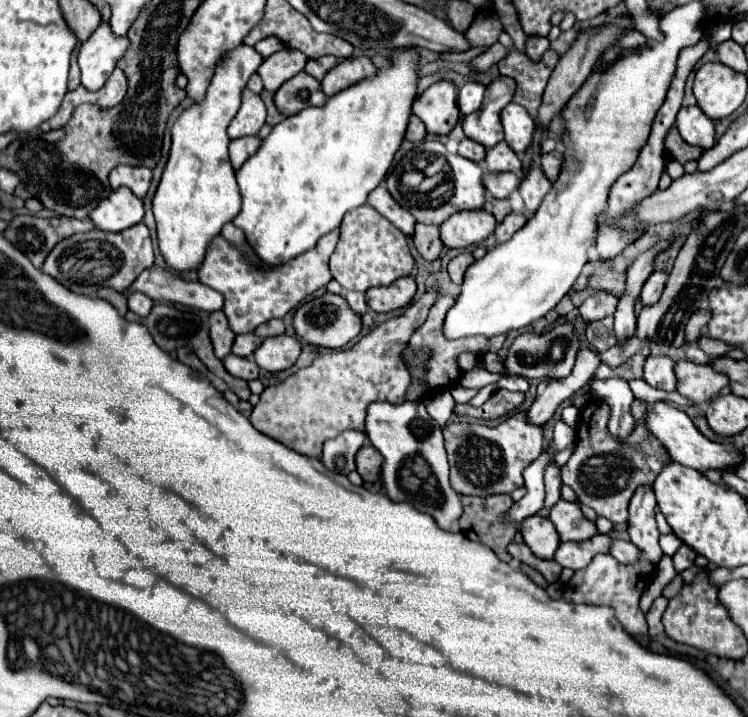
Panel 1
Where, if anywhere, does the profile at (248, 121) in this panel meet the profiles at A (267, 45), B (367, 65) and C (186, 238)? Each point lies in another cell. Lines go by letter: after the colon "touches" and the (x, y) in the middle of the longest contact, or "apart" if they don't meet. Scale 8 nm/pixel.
A: apart
B: apart
C: touches (235, 114)

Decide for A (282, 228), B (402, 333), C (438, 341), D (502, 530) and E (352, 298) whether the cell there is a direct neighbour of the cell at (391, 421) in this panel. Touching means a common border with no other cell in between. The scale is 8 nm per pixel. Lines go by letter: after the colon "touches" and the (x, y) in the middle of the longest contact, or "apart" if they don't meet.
A: apart
B: touches (379, 400)
C: touches (414, 400)
D: touches (461, 514)
E: apart

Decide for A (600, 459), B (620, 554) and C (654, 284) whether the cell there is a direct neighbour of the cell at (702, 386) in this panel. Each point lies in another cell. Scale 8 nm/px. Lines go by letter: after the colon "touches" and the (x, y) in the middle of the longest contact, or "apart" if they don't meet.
A: apart
B: apart
C: apart

